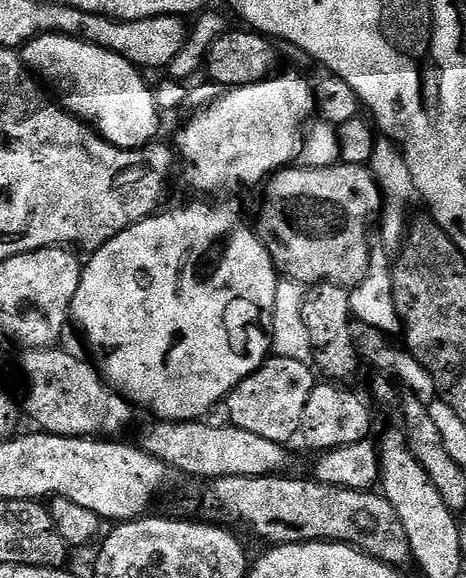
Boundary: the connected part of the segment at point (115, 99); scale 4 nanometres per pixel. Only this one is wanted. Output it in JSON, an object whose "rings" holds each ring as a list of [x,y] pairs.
{"rings":[[[52,32],[28,40],[19,55],[25,67],[52,93],[56,103],[88,124],[108,144],[120,148],[144,148],[158,139],[157,127],[161,120],[157,117],[157,100],[145,85],[141,77],[144,75],[119,54],[103,50],[98,44]]]}

